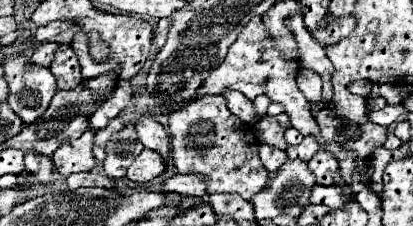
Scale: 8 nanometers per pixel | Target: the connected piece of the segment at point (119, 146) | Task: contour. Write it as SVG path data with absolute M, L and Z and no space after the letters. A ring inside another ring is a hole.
M127 123L119 133L115 133L105 147L105 161L103 161L103 169L105 175L109 179L121 179L125 177L127 167L131 165L131 161L141 153L143 145L137 141L133 123Z

